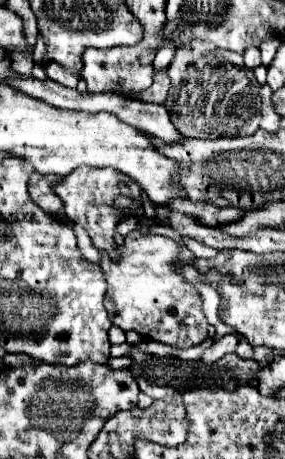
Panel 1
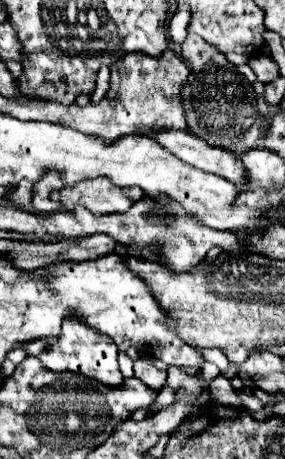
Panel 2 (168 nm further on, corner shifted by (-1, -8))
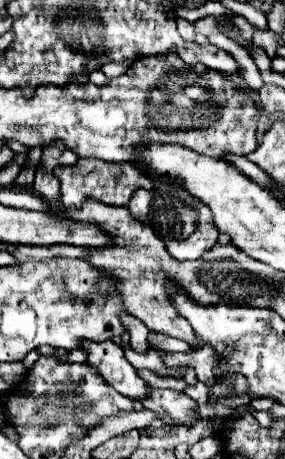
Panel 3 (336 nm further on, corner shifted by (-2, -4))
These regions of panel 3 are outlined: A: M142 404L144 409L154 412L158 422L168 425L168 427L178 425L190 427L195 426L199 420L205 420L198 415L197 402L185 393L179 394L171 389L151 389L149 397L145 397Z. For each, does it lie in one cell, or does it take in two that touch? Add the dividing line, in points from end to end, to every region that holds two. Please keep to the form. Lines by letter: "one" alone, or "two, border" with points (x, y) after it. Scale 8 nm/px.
A: one

